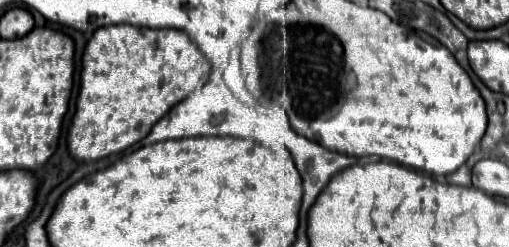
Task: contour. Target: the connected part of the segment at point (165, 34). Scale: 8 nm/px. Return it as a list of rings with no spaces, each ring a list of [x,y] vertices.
[[[110,25],[110,27],[100,27],[94,31],[94,35],[90,37],[90,41],[86,43],[84,55],[82,55],[82,71],[80,71],[80,93],[76,99],[76,113],[72,117],[72,125],[68,129],[68,151],[74,159],[82,159],[82,161],[96,161],[100,157],[108,157],[112,153],[120,153],[126,147],[138,143],[140,139],[144,139],[150,129],[154,127],[156,121],[160,121],[178,101],[182,101],[186,97],[188,91],[194,91],[198,87],[204,85],[204,81],[210,75],[210,65],[206,61],[206,57],[198,51],[198,47],[190,41],[188,35],[184,35],[182,31],[176,29],[136,29],[130,25]]]

